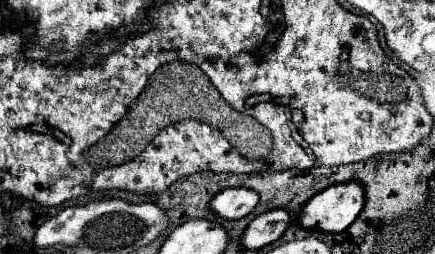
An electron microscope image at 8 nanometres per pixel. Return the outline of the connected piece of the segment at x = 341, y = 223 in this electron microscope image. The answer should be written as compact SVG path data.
M360 181L336 183L318 193L302 213L298 223L308 229L320 229L328 233L342 233L364 207L364 187Z

